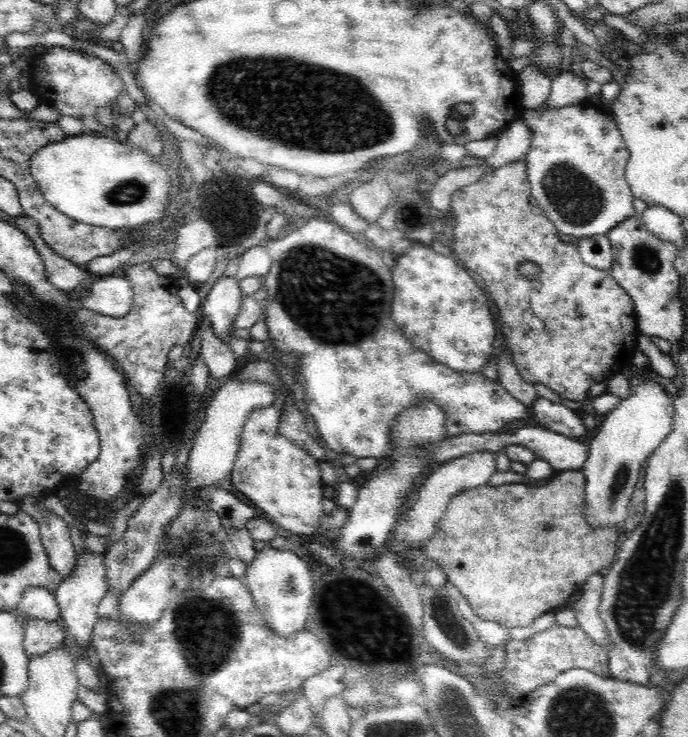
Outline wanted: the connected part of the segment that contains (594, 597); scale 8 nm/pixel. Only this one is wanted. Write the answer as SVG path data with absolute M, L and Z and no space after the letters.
M592 574L586 579L581 589L583 589L581 598L573 607L578 626L584 629L586 634L594 639L594 642L606 648L609 654L611 642L609 642L604 623L598 614L602 590L604 590L604 575Z

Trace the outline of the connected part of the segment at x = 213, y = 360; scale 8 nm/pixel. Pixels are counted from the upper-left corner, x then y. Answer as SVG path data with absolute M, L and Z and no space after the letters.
M211 324L198 330L202 344L201 356L208 366L208 372L214 378L221 378L232 374L238 358L230 349L226 341L216 338Z

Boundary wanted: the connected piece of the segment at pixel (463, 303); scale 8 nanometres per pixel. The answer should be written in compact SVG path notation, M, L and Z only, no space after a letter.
M414 242L413 246L410 246L410 249L405 254L397 256L395 260L395 266L391 270L392 281L394 281L394 296L391 310L391 319L404 333L404 336L412 344L412 347L416 348L416 350L422 350L424 353L428 354L433 361L447 366L453 371L458 371L460 373L480 373L480 368L486 365L488 360L491 358L496 324L494 324L494 319L492 312L490 311L490 306L488 305L488 300L486 299L484 292L482 292L481 286L478 286L476 280L474 280L472 274L468 270L460 268L454 258L442 256L442 254L435 252L435 250L429 246L425 246L417 242Z

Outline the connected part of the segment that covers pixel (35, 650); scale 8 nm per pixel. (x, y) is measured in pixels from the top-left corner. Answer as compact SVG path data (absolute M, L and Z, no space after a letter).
M27 618L25 623L24 650L29 657L43 655L56 647L64 647L67 633L57 621Z

